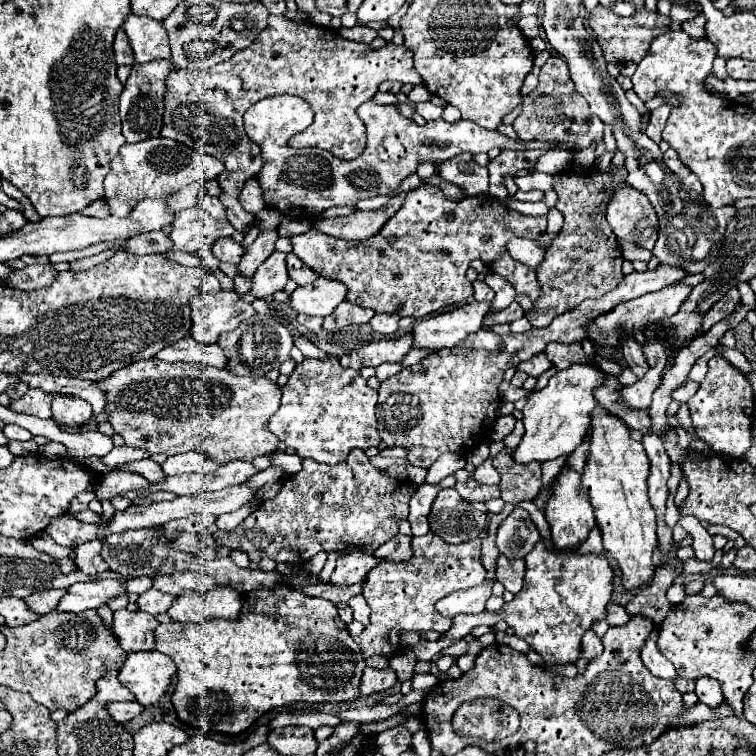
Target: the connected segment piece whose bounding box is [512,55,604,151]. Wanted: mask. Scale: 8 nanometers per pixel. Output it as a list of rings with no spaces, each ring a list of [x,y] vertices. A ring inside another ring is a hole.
[[[554,55],[540,69],[540,83],[530,95],[524,97],[522,113],[512,123],[512,127],[522,141],[550,141],[558,143],[558,149],[568,151],[582,151],[604,137],[604,123],[590,113],[586,99],[582,99],[582,95],[578,95],[574,89],[566,61]]]

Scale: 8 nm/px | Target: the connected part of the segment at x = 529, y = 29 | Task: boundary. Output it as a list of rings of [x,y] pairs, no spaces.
[[[530,15],[530,17],[522,17],[520,19],[520,29],[522,29],[522,33],[532,41],[532,39],[536,39],[538,35],[540,35],[540,27],[538,27],[538,17],[534,17],[534,15]]]

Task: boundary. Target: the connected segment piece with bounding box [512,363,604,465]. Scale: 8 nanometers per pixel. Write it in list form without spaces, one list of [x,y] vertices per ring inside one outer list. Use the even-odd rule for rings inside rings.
[[[572,365],[570,369],[558,371],[550,377],[548,385],[542,391],[536,391],[526,401],[524,413],[524,427],[526,433],[518,447],[512,453],[512,459],[520,465],[528,465],[532,461],[544,463],[548,459],[568,457],[584,439],[590,429],[590,411],[596,407],[596,399],[592,395],[594,387],[602,385],[604,373],[600,373],[592,365]]]

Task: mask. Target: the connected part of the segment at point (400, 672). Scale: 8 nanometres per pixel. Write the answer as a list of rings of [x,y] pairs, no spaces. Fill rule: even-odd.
[[[406,649],[406,651],[398,653],[394,659],[390,659],[390,669],[394,669],[400,683],[412,679],[414,665],[416,665],[416,655],[412,649]]]

